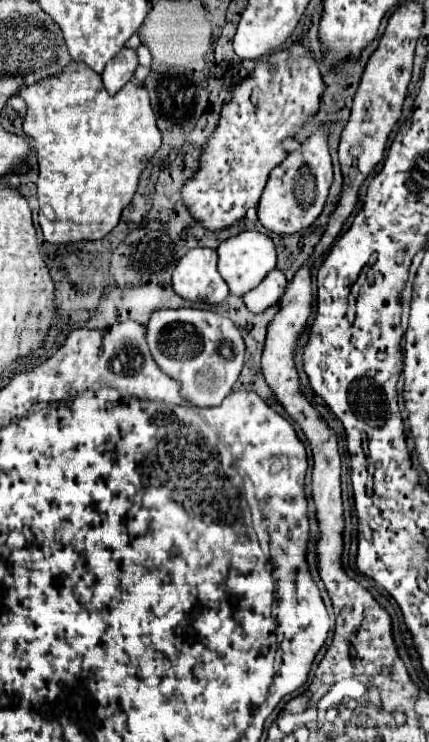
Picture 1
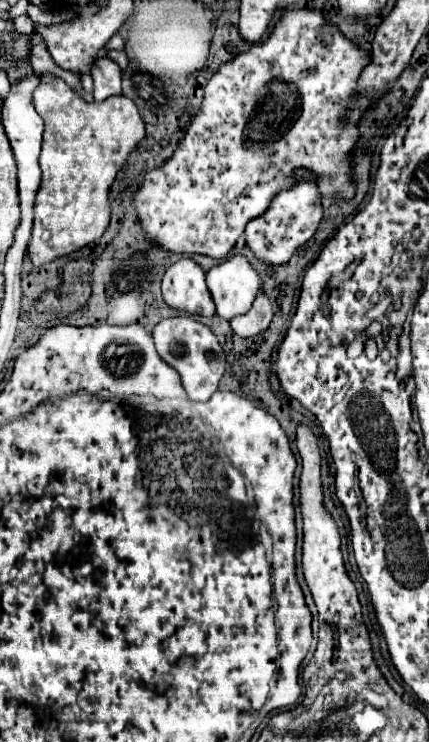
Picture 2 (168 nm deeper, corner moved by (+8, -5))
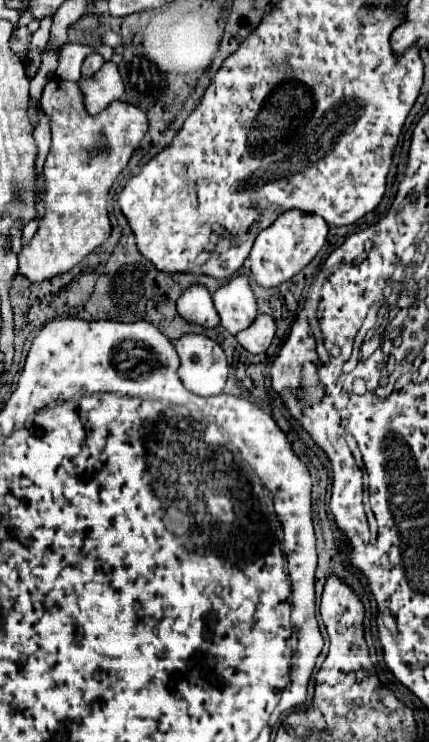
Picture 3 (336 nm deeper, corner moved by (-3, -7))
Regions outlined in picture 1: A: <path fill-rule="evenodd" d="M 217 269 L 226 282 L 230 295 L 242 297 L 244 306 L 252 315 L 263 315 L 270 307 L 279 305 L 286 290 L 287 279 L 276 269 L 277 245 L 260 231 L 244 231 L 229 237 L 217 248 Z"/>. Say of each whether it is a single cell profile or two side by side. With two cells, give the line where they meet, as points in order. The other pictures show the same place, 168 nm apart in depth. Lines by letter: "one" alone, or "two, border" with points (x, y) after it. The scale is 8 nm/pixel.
A: two, border (275, 269), (272, 269), (243, 297)

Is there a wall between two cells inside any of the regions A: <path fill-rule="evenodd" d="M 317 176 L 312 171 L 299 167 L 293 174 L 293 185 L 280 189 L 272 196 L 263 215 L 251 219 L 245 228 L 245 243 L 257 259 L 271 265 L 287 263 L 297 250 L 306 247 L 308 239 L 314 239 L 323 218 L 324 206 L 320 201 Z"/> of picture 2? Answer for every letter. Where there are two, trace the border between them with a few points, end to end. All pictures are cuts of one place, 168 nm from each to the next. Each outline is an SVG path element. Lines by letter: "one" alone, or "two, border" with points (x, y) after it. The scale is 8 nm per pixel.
A: one

